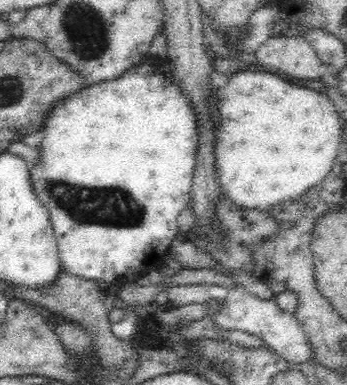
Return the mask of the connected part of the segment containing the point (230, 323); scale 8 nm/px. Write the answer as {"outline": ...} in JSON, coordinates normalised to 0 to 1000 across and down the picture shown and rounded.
{"outline":[[[700,743],[663,753],[648,790],[608,818],[608,829],[643,857],[689,857],[709,868],[729,868],[764,886],[793,919],[836,943],[876,943],[896,930],[896,896],[873,865],[867,839],[847,813],[821,810],[784,777],[752,779],[712,758]]]}

